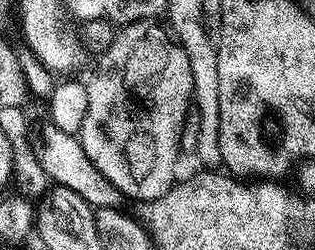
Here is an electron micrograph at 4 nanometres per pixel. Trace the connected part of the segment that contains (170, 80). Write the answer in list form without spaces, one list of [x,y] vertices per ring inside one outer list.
[[[147,19],[121,26],[114,42],[97,61],[94,78],[86,81],[88,109],[80,134],[82,146],[88,151],[88,159],[96,163],[99,171],[122,192],[123,198],[135,197],[141,203],[152,202],[167,193],[176,181],[174,164],[180,157],[181,131],[194,96],[188,55],[161,20]]]

